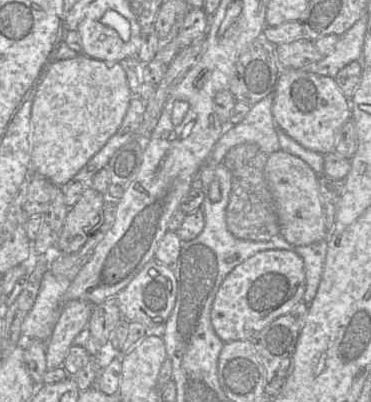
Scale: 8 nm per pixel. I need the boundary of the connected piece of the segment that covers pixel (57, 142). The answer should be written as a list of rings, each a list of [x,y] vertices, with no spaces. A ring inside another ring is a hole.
[[[83,53],[65,60],[52,60],[33,96],[31,114],[31,172],[58,187],[66,187],[74,175],[116,133],[130,105],[133,94],[120,63],[104,62]]]

